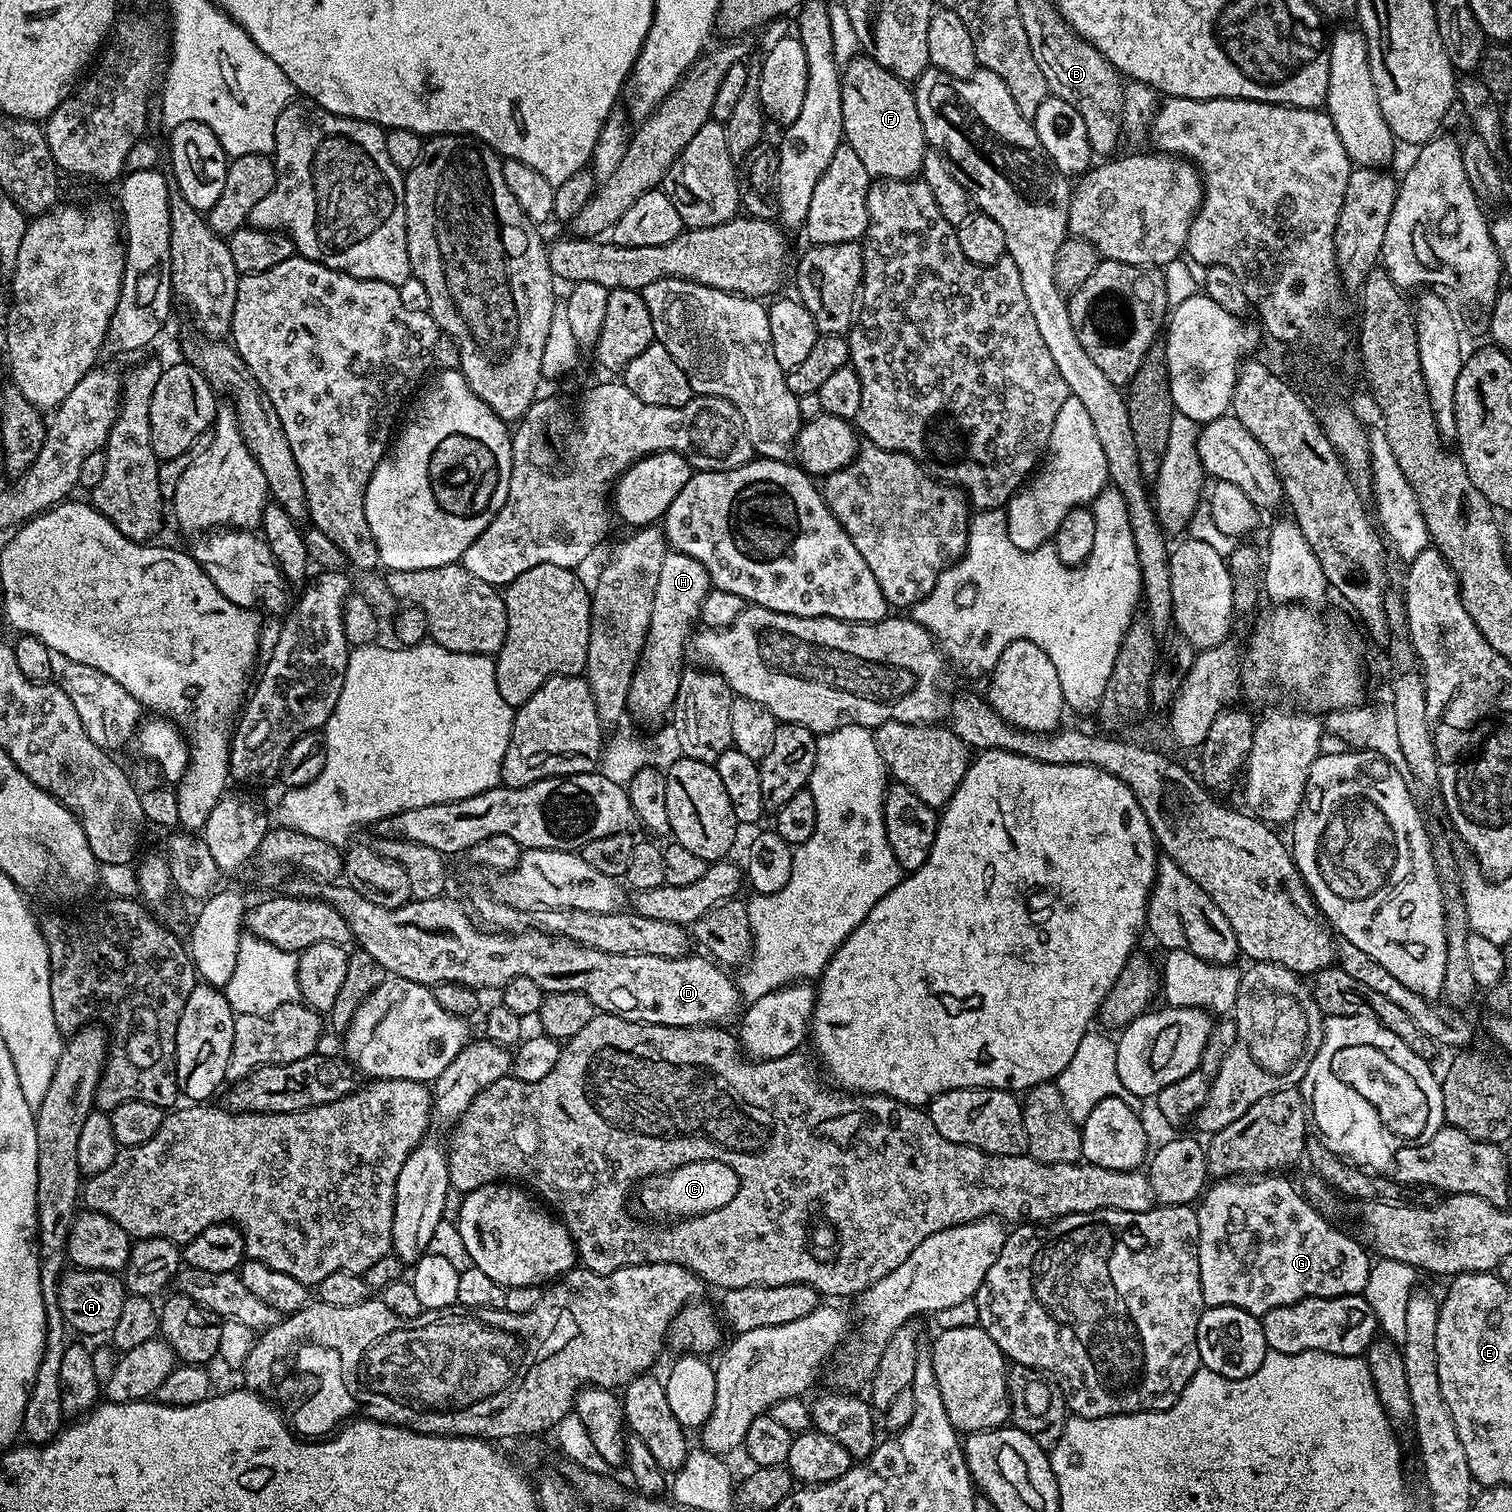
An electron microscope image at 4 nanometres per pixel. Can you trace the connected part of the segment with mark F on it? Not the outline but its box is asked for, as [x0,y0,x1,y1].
[840,55,926,180]

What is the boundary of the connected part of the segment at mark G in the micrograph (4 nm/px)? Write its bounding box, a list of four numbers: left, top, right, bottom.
[1196,1176,1373,1317]

